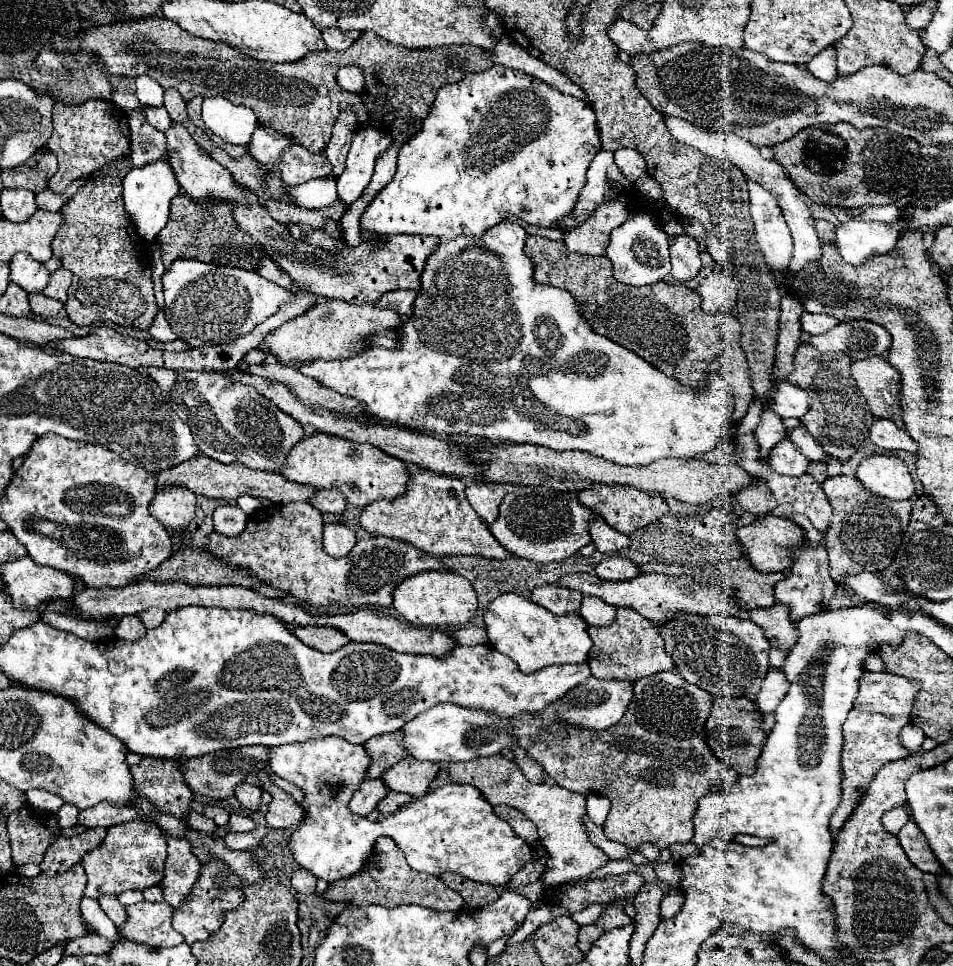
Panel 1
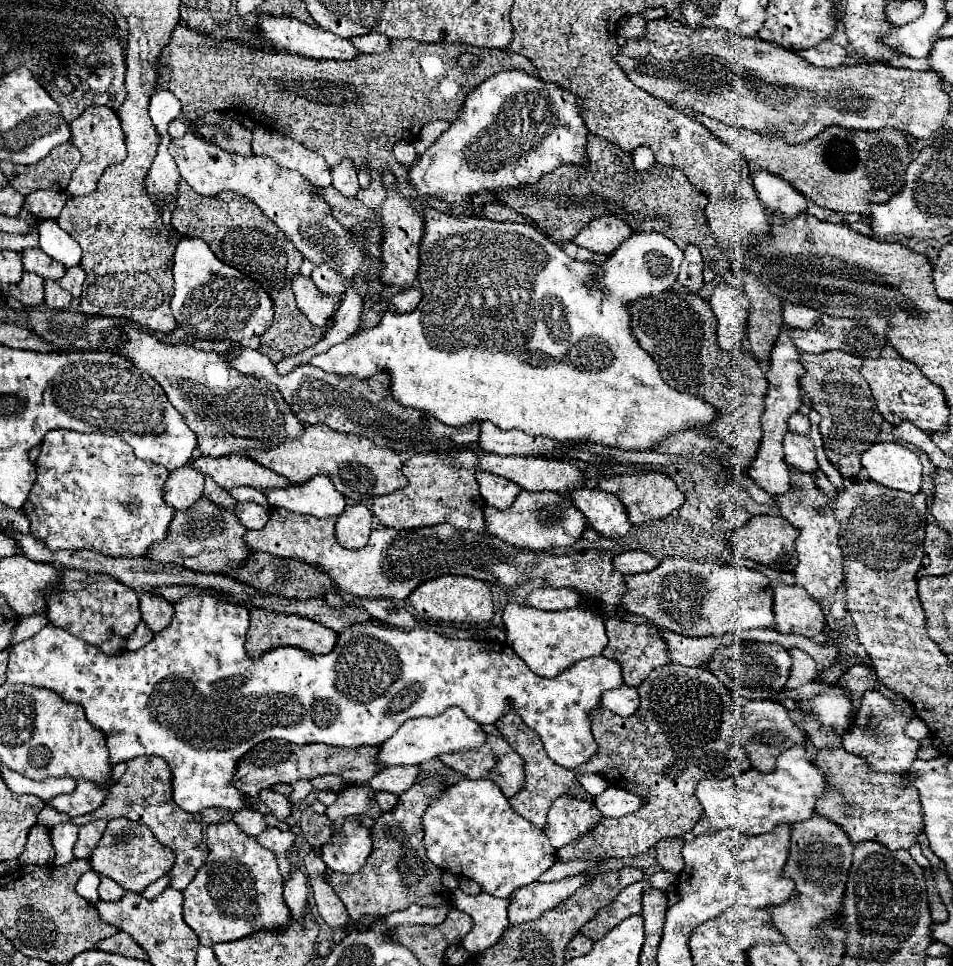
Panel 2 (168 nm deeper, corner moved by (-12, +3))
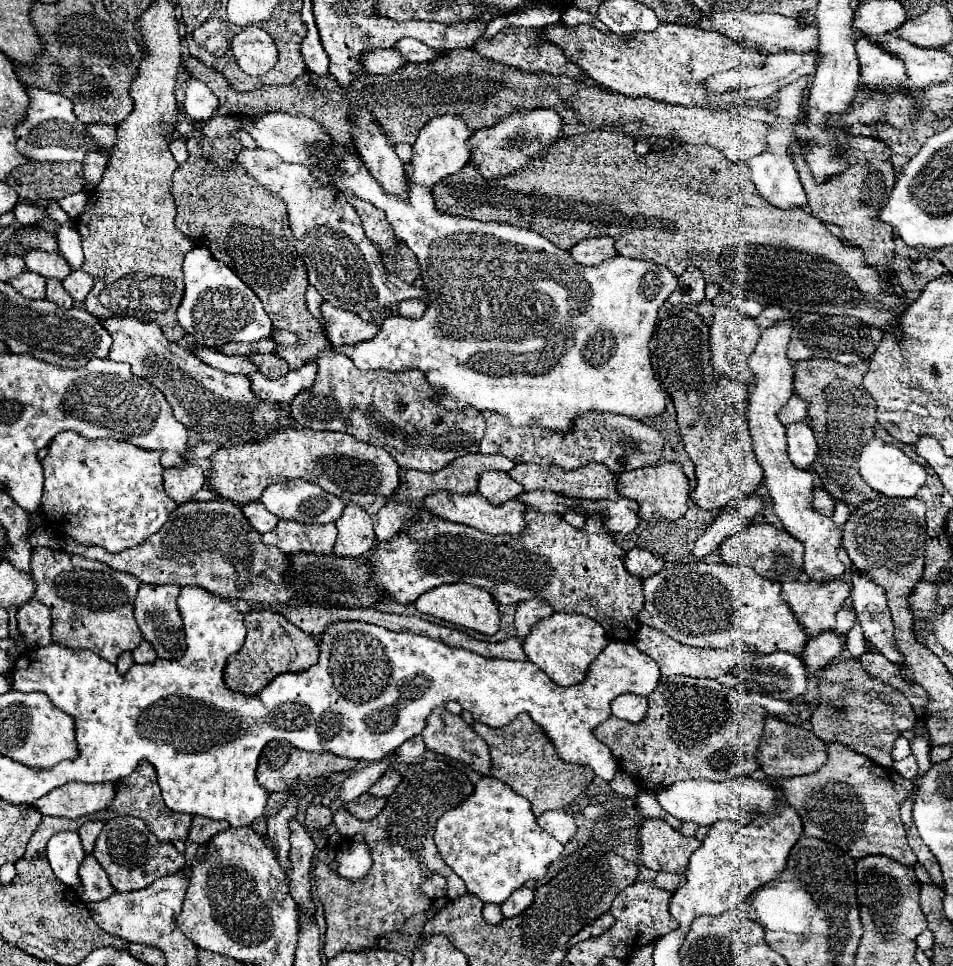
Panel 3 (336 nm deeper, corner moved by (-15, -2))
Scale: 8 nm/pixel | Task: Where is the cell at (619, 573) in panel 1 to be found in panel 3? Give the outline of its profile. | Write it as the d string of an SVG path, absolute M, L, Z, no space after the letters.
M632 548L626 558L624 558L624 566L630 574L638 576L638 578L648 578L656 572L660 572L664 568L664 560L648 550L642 550L642 548Z

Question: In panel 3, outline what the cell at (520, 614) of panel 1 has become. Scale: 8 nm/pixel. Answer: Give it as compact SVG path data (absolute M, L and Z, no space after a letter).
M552 614L532 628L528 640L524 640L524 652L530 662L542 668L556 684L572 686L586 678L588 666L596 660L598 652L608 644L604 628L582 614Z

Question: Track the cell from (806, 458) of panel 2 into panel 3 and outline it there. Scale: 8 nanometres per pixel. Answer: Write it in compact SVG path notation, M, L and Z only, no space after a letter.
M804 422L788 424L786 426L786 438L788 438L788 456L790 456L790 460L798 468L808 470L816 452L818 452L818 446L816 446L816 440L814 440L814 434L812 434L810 426L804 424Z

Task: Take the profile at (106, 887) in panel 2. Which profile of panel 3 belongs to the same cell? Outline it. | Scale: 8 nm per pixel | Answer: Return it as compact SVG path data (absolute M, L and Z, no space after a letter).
M86 854L80 864L80 880L84 886L82 902L100 902L114 894L114 888L108 884L108 876L92 854Z

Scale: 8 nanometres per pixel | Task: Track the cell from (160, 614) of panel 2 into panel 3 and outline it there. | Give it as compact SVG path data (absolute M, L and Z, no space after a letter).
M142 584L134 600L134 618L138 622L138 628L144 640L148 640L156 648L156 656L164 660L178 660L186 650L184 624L182 624L182 616L176 604L178 594L180 594L180 586L176 584L164 584L164 586Z

